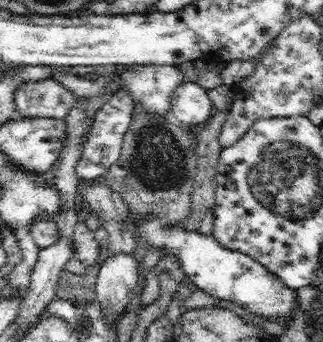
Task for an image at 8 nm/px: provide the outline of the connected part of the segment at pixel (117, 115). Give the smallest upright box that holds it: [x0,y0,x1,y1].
[76,90,136,183]

